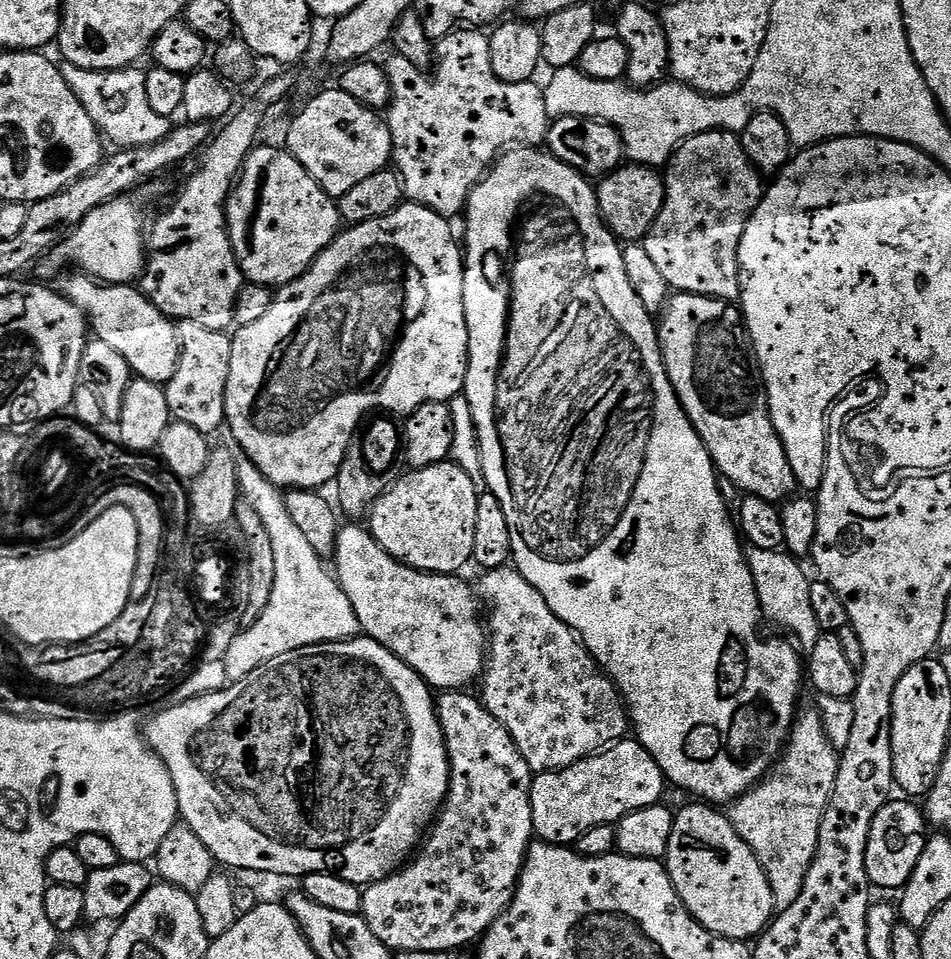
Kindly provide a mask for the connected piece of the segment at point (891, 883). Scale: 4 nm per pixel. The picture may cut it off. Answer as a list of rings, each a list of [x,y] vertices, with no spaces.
[[[908,798],[889,799],[872,823],[870,838],[866,846],[866,874],[868,883],[873,889],[896,888],[903,889],[922,858],[922,850],[928,848],[930,839],[930,825],[925,813],[915,808],[913,801]]]

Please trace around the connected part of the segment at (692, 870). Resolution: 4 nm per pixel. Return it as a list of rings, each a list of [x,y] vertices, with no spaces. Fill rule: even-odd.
[[[692,802],[681,812],[675,813],[674,834],[670,834],[670,846],[666,857],[666,867],[674,882],[677,894],[682,898],[686,910],[706,930],[727,940],[751,941],[759,937],[772,923],[776,912],[774,894],[766,878],[766,870],[758,862],[754,850],[734,830],[731,819],[723,811],[704,802]]]

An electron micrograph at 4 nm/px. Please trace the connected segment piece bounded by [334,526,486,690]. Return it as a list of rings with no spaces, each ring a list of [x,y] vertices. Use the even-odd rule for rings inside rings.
[[[364,526],[341,527],[340,537],[336,540],[334,575],[346,598],[350,598],[350,606],[354,606],[361,633],[389,648],[433,689],[464,690],[475,680],[477,683],[486,667],[486,624],[482,619],[482,604],[473,585],[471,588],[456,574],[437,576],[435,572],[419,572],[416,568],[400,564],[373,538],[367,527],[360,527]]]

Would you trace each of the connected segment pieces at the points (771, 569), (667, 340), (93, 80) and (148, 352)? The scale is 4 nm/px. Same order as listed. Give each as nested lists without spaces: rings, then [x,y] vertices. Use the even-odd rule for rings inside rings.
[[[749,547],[746,552],[748,565],[754,574],[756,593],[760,599],[760,611],[768,616],[780,628],[793,632],[808,650],[816,647],[817,638],[822,635],[810,602],[811,586],[813,581],[804,573],[804,568],[797,557],[787,551],[771,552]]]
[[[676,294],[669,299],[663,316],[664,324],[662,320],[658,335],[668,377],[684,412],[695,426],[696,432],[704,439],[712,461],[716,464],[717,473],[725,481],[733,480],[741,488],[741,493],[766,498],[771,504],[779,505],[789,499],[798,488],[796,475],[788,461],[782,438],[772,421],[768,389],[764,383],[764,375],[760,373],[756,351],[752,348],[752,339],[748,337],[743,311],[735,303],[715,300],[712,296]]]
[[[71,66],[64,68],[64,76],[65,78],[67,78],[68,84],[76,92],[76,97],[79,98],[84,106],[86,106],[86,110],[88,111],[90,116],[94,118],[97,128],[100,129],[101,133],[103,133],[103,135],[107,137],[109,141],[111,141],[110,139],[112,139],[114,143],[120,144],[116,146],[119,146],[121,149],[146,148],[151,144],[158,144],[162,142],[163,139],[166,139],[174,129],[173,121],[169,119],[169,117],[158,114],[158,110],[154,110],[154,106],[150,104],[150,94],[148,93],[148,72],[144,70],[142,70],[142,72],[139,72],[138,69],[139,67],[129,66],[127,68],[117,68],[114,72],[95,72],[94,70],[90,70],[89,68],[73,68]]]
[[[75,274],[68,280],[66,295],[82,309],[95,335],[106,346],[114,346],[141,380],[166,386],[180,371],[180,333],[173,317],[160,311],[139,287],[105,284],[87,274]]]

